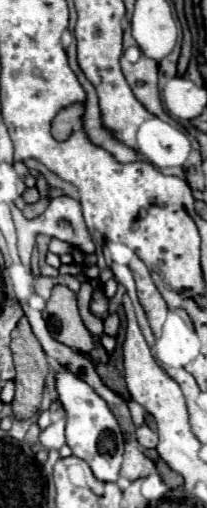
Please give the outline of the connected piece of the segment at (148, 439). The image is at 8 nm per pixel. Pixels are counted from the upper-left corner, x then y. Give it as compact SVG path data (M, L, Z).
M147 425L137 427L137 429L135 429L135 437L137 437L137 441L139 441L143 447L147 447L147 449L153 449L153 447L157 445L157 433L153 433Z

